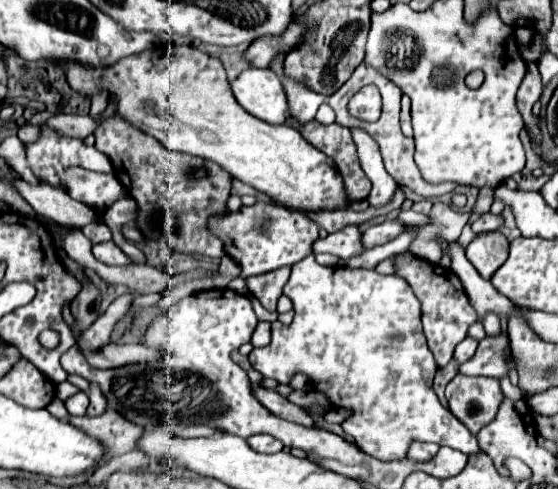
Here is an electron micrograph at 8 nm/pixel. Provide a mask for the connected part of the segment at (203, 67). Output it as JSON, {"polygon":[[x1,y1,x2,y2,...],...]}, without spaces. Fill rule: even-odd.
{"polygon":[[161,43,151,49,145,49,143,53,133,53,131,57,123,57,123,63,115,63,111,65,111,69,105,69,103,73,95,69,87,69,87,65,71,65,71,61,69,63,63,61,57,65,65,71,67,83,73,91,85,97,93,97,95,93,99,93,99,89,107,91,115,103,115,115,135,125,135,129,159,139,171,151,189,153,189,155,211,159,219,163,233,177,269,195,279,205,285,205,295,211,319,211,319,209,335,209,335,207,363,211,369,207,367,201,347,201,343,181,341,181,339,171,335,169,335,163,329,161,327,155,311,147,297,129,285,123,271,125,247,113,235,101,229,89,223,63,217,57,211,57,199,51,197,47,191,47,191,45,175,47,173,45,167,49]]}

